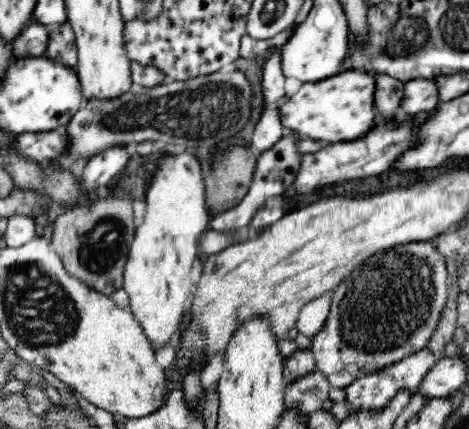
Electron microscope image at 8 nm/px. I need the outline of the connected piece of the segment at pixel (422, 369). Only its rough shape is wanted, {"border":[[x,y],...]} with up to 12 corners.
{"border":[[428,347],[346,389],[352,412],[381,409],[401,388],[415,394],[432,365]]}

